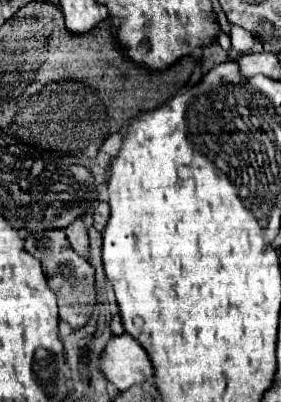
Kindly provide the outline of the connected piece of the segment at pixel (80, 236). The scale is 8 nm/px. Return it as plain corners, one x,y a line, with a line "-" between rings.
77,219
75,223
71,223
71,227
65,229
71,247
81,255
81,257
89,257
89,233
87,233
87,225
83,227
83,221

